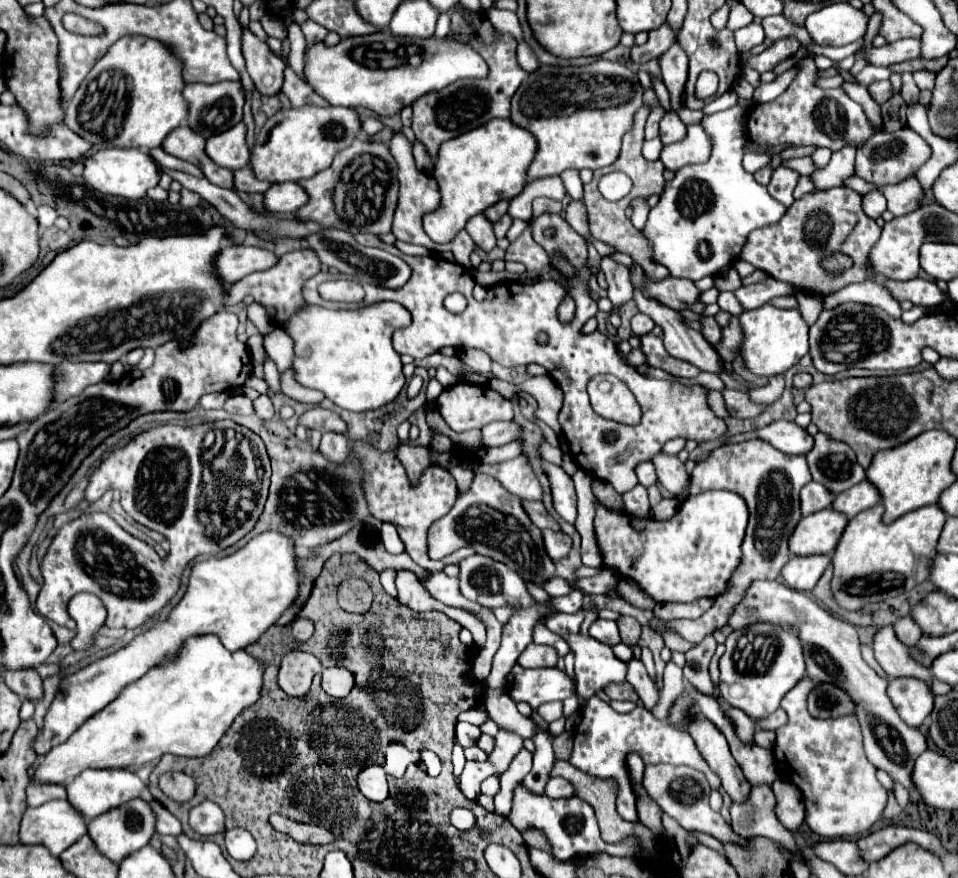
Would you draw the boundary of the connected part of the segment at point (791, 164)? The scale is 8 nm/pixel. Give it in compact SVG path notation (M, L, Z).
M801 157L801 159L789 159L789 161L783 161L781 163L783 167L789 167L793 171L797 171L799 175L811 175L815 169L813 169L813 163L809 157Z

